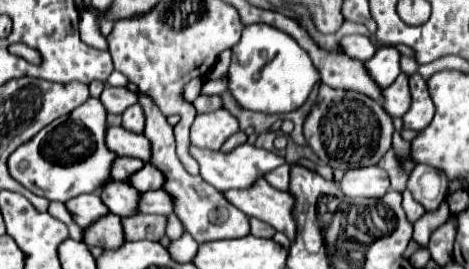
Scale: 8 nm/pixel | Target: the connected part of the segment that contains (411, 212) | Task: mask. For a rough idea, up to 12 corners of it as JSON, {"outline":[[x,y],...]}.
{"outline":[[403,192],[403,210],[407,220],[413,224],[423,216],[425,208]]}

